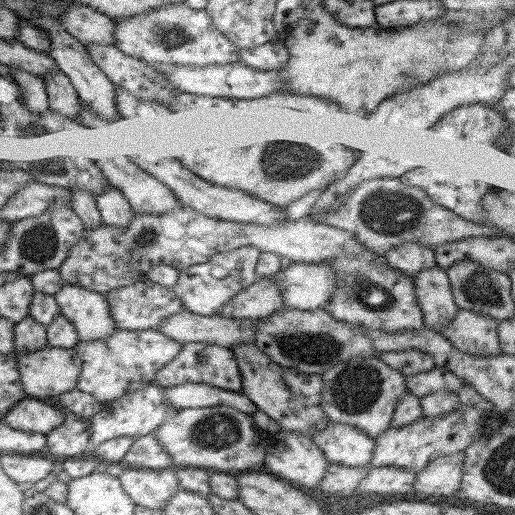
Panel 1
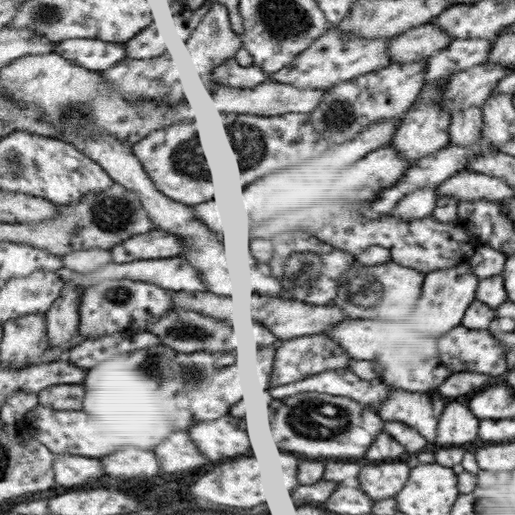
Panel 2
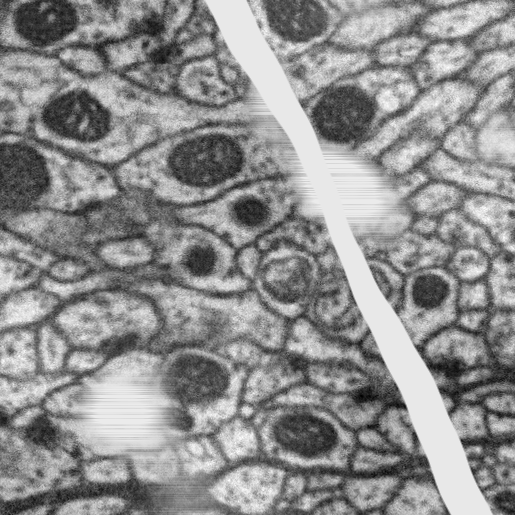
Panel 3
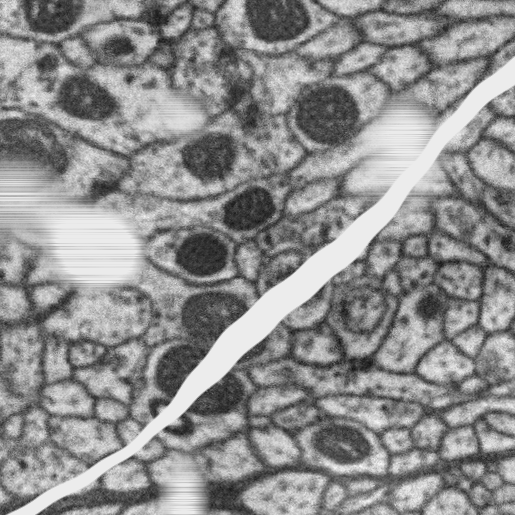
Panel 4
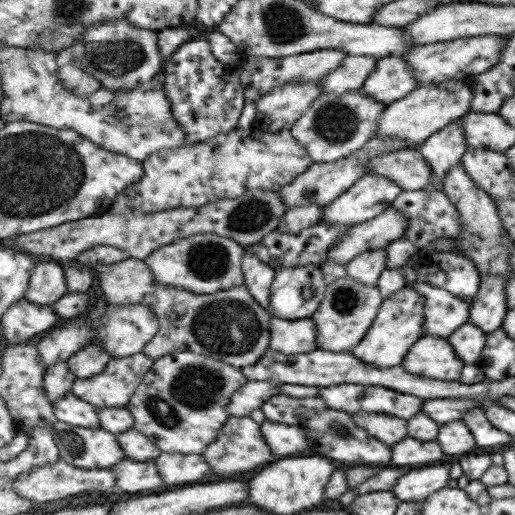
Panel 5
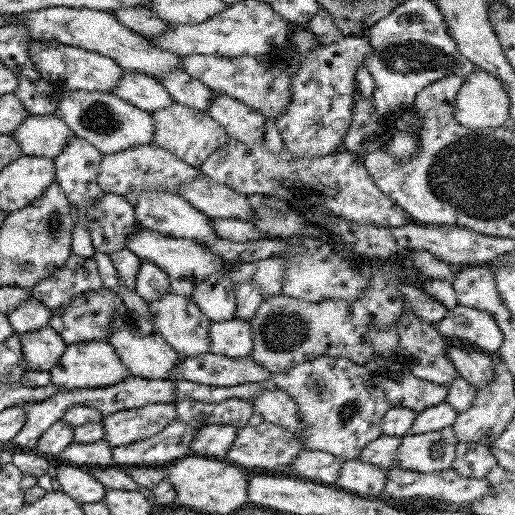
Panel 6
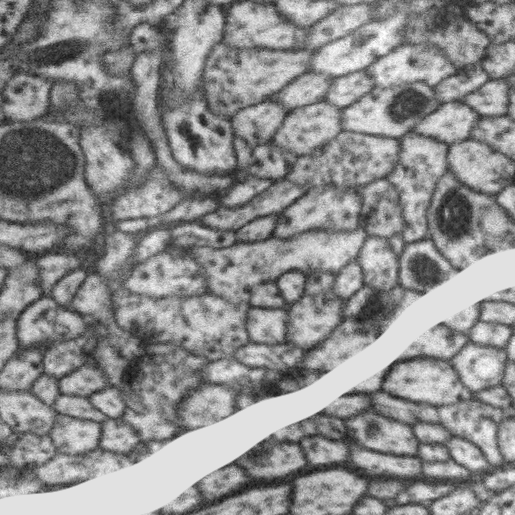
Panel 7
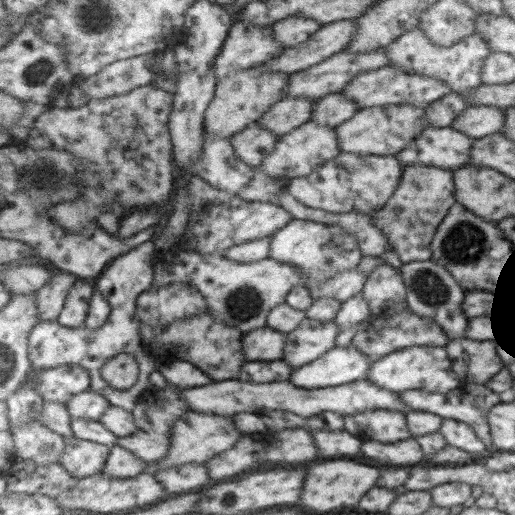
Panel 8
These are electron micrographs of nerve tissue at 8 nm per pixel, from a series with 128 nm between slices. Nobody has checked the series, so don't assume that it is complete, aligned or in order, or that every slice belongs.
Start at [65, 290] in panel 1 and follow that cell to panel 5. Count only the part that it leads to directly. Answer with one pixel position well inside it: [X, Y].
[400, 324]

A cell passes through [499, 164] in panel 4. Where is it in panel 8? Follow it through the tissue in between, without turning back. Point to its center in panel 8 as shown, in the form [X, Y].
[487, 192]

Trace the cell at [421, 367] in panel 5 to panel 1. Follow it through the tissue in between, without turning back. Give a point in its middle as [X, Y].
[50, 371]

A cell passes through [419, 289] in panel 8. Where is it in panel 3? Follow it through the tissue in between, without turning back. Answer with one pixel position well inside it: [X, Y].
[470, 264]

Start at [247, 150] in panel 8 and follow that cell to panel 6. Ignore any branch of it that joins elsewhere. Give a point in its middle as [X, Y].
[239, 122]

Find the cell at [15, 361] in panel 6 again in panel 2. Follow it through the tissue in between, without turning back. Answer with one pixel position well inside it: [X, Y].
[510, 322]

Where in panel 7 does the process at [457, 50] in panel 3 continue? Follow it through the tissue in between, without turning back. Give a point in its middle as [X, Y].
[347, 90]

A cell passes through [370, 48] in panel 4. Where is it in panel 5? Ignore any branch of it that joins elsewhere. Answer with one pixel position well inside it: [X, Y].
[354, 73]

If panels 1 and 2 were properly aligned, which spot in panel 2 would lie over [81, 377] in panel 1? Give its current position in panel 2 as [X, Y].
[449, 358]

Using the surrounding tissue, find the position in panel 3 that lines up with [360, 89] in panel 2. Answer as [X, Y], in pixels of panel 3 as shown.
[363, 85]

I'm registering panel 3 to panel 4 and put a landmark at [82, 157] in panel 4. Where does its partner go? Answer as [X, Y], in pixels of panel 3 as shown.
[77, 177]

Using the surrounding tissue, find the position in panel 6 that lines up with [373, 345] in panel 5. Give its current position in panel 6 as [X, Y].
[141, 345]

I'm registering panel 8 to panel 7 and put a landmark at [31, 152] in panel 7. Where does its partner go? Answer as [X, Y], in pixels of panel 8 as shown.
[38, 168]

